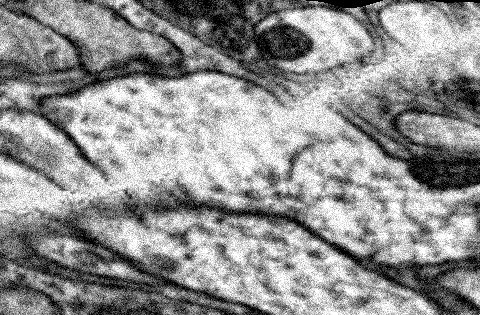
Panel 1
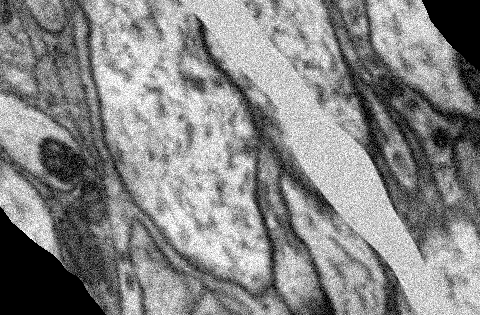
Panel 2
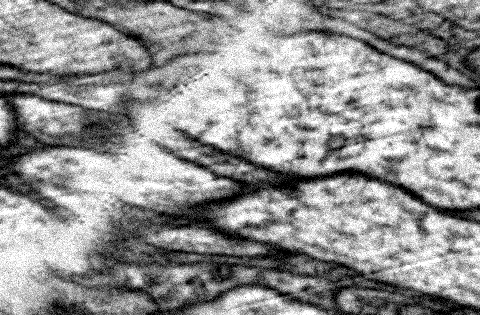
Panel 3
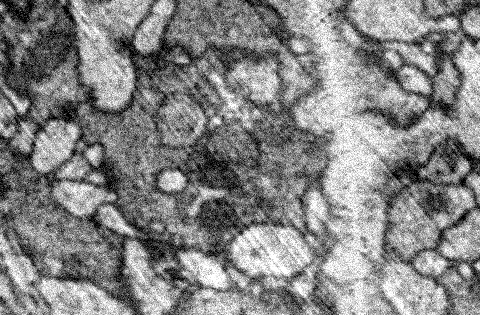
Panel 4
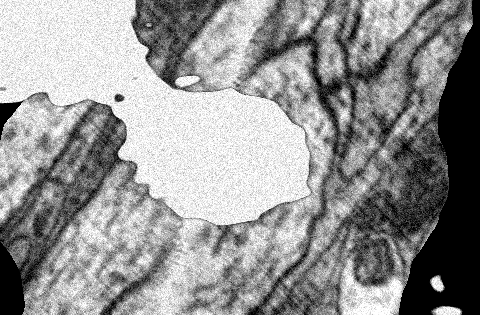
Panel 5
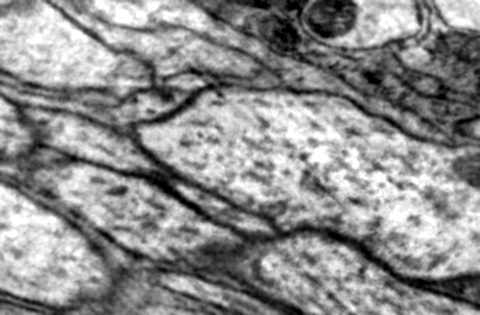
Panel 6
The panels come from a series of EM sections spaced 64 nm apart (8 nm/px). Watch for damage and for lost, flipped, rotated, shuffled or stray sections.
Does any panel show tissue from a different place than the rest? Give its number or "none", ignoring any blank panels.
4

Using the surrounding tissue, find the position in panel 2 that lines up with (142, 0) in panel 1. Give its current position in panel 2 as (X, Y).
(116, 299)

